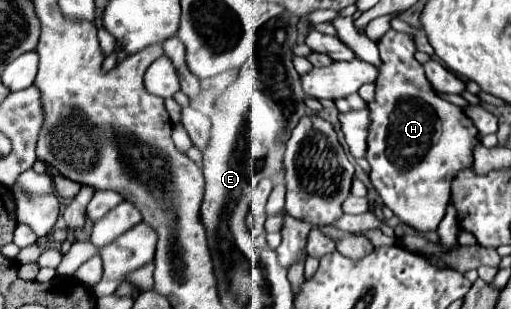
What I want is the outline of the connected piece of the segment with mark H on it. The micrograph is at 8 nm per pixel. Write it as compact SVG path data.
M388 30L378 40L378 50L382 66L376 82L376 102L368 104L368 110L372 114L368 150L368 162L372 168L370 180L382 202L394 212L394 216L400 218L400 222L416 228L418 232L436 230L442 218L446 216L446 208L450 202L450 184L454 180L454 174L462 170L462 166L470 166L472 162L472 148L480 140L478 130L474 128L470 118L466 118L462 108L434 94L430 82L424 76L422 64L414 60L416 48L408 34Z

